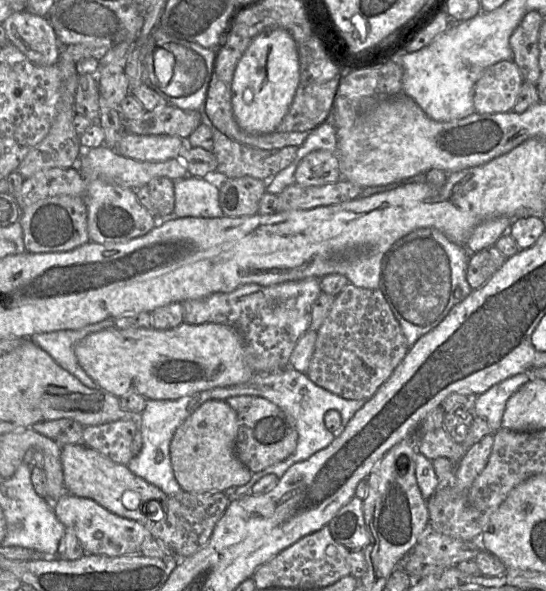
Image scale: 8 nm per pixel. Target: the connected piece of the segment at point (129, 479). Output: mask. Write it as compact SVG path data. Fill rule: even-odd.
M83 443L61 447L63 482L67 493L92 499L108 511L144 525L148 519L145 507L150 501L163 501L167 495L158 487L134 475L126 465L114 463Z

